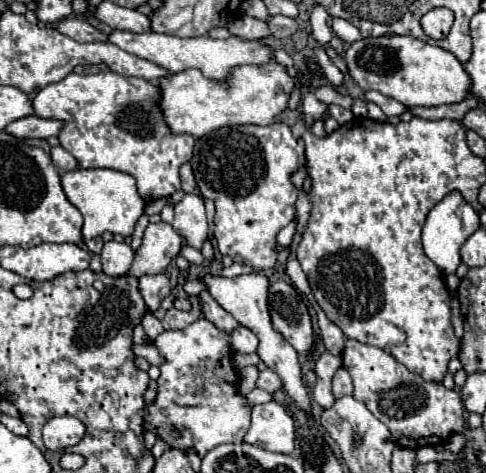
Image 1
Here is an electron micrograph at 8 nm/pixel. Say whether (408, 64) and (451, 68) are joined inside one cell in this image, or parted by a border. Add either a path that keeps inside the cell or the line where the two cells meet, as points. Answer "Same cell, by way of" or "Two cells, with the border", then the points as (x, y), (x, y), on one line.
Same cell, by way of (430, 71)

